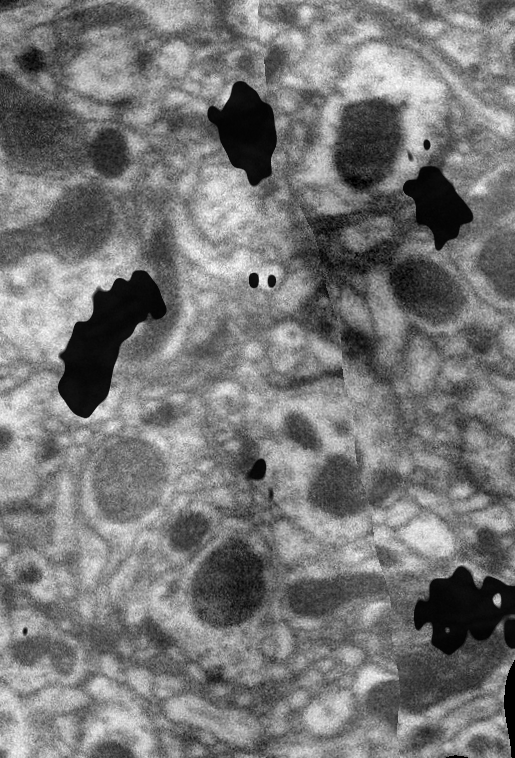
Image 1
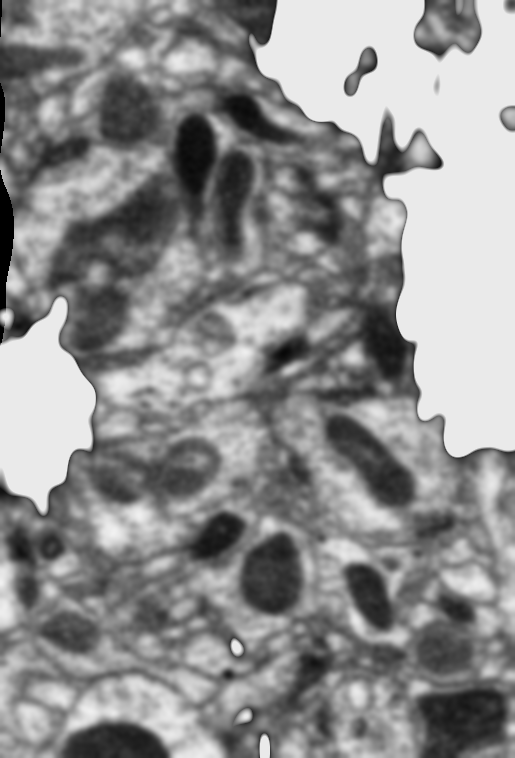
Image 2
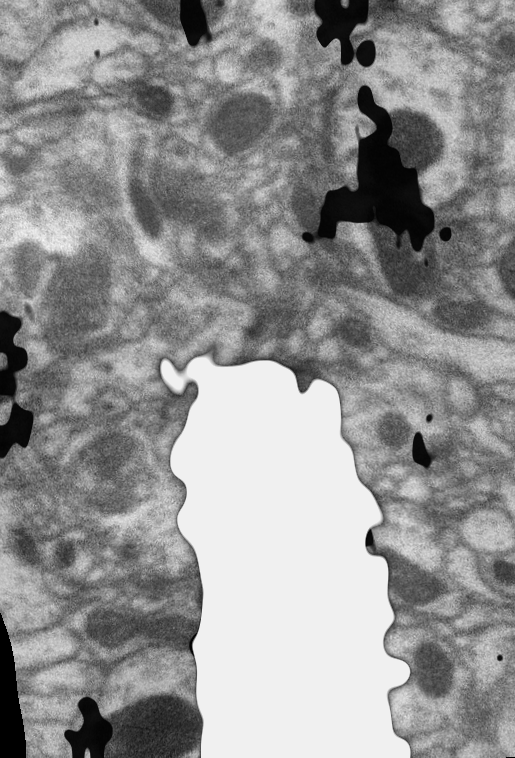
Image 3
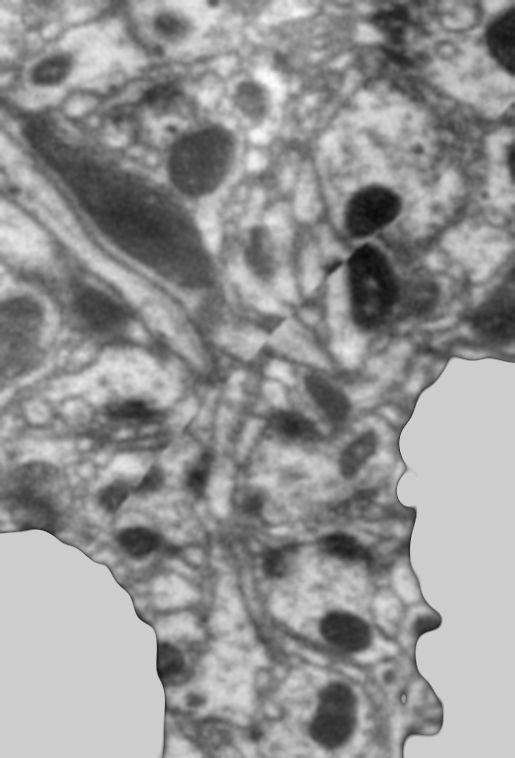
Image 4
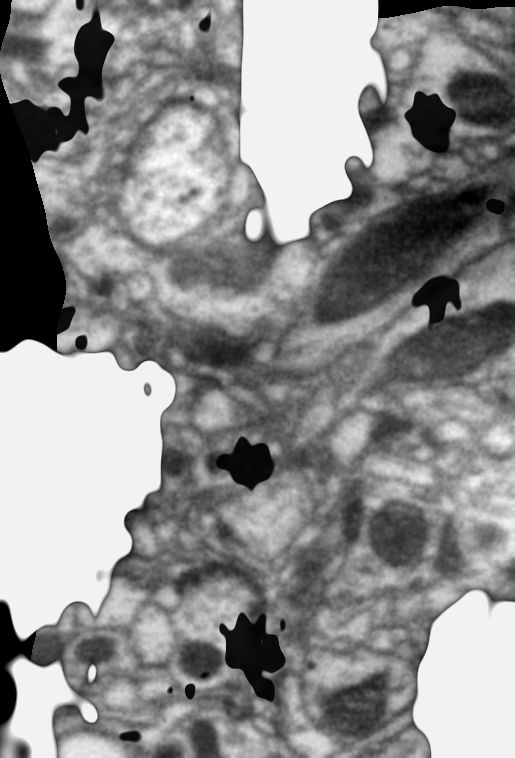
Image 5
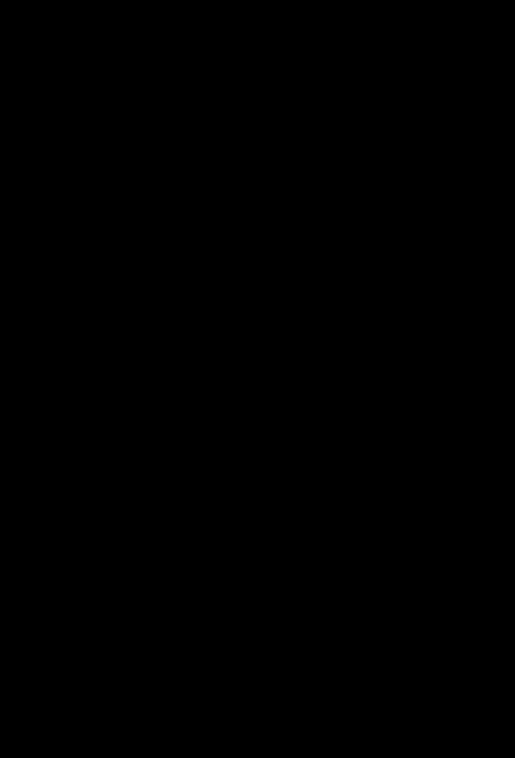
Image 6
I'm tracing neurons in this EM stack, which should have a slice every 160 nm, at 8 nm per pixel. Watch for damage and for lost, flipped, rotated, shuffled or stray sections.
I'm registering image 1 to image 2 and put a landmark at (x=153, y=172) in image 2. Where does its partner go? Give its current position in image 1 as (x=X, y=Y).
(x=63, y=195)

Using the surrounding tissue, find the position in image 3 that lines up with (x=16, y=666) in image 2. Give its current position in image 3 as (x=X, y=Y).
(x=58, y=671)

